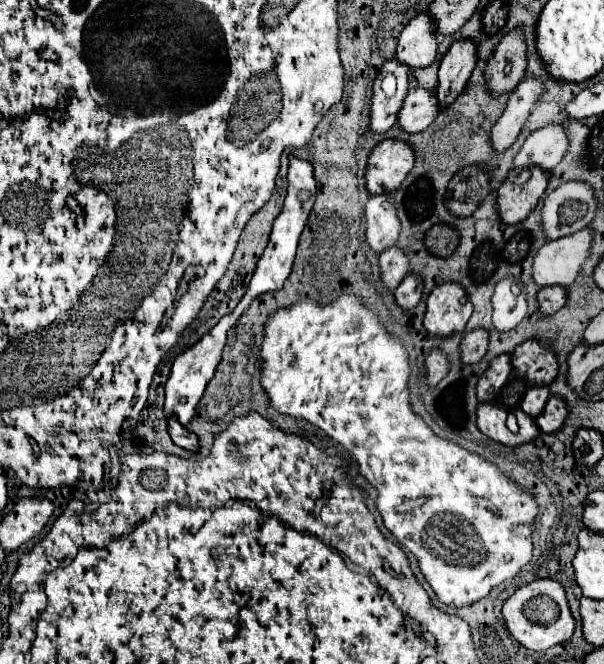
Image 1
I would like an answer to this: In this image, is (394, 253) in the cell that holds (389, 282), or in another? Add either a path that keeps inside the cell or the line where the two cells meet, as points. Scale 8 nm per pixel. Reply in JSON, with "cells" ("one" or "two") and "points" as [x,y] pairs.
{"cells":"one","points":[[399,269]]}

